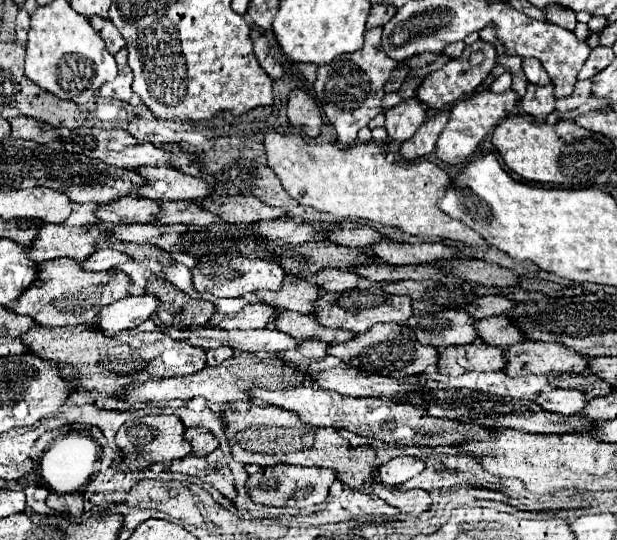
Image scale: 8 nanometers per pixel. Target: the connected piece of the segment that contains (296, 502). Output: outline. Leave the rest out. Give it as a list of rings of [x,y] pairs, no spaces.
[[[275,465],[275,467],[263,467],[259,473],[251,475],[245,483],[251,499],[255,503],[261,505],[275,505],[275,507],[283,507],[283,503],[287,507],[309,507],[309,505],[319,505],[323,503],[323,499],[327,499],[329,495],[329,487],[331,483],[337,479],[337,473],[333,473],[333,469],[325,469],[325,467],[301,467],[301,465]]]

